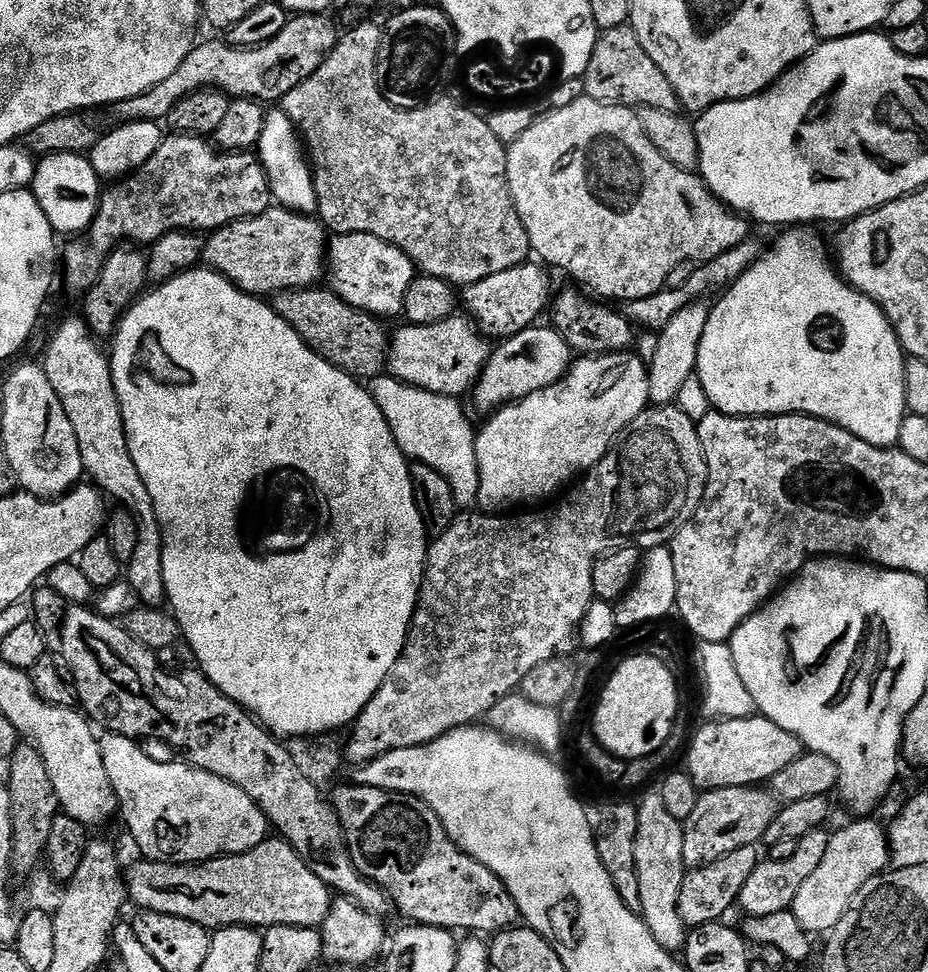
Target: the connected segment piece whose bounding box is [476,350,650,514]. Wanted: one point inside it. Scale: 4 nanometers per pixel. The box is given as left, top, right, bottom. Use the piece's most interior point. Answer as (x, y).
(527, 450)

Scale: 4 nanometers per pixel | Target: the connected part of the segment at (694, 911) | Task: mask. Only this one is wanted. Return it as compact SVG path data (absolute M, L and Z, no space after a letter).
M755 844L742 846L722 858L718 858L718 862L710 862L701 868L685 871L682 894L678 894L678 906L685 928L691 930L698 926L723 921L727 917L724 915L732 907L734 909L737 907L742 888L754 874L755 868L762 863L760 850Z

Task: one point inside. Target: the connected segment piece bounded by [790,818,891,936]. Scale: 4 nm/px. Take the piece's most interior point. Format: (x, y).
(856, 853)

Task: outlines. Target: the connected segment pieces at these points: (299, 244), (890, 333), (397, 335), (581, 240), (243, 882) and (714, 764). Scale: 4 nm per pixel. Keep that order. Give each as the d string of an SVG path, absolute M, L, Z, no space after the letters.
M273 206L254 218L230 222L211 233L204 241L203 263L211 271L225 276L236 288L257 298L272 298L278 292L295 288L311 288L321 283L326 272L326 229L315 215Z
M792 226L781 232L784 233L777 238L776 245L769 252L767 249L760 259L754 262L754 266L750 266L750 270L742 274L742 278L729 284L716 305L711 305L709 321L706 322L706 330L703 331L701 344L698 346L695 371L695 376L702 382L702 389L709 396L711 407L727 416L786 416L790 412L799 412L801 416L817 416L819 420L828 420L840 428L845 428L847 432L862 438L862 442L870 442L870 446L875 448L892 448L899 445L902 422L908 412L904 385L906 357L886 314L869 296L863 296L858 289L846 283L834 267L829 249L828 252L824 249L824 244L816 233L819 231L808 226Z
M457 314L448 320L436 322L430 326L405 323L403 327L398 329L397 332L393 331L391 333L388 346L386 368L394 379L427 392L457 398L464 398L467 392L469 395L475 389L476 383L480 381L480 376L484 373L484 367L492 357L494 348L488 337L480 333L480 329L472 323L467 315Z
M585 95L581 100L570 102L570 106L548 110L548 113L541 120L540 117L533 119L530 130L526 130L526 134L522 134L522 138L507 145L507 149L510 194L514 198L514 206L518 210L518 214L522 218L522 226L526 226L526 234L532 243L532 252L535 255L540 255L539 259L545 265L553 264L554 267L561 268L566 275L573 276L577 280L577 282L575 281L577 285L585 284L585 286L580 286L583 286L593 297L599 298L601 301L616 302L612 300L617 300L617 302L623 302L638 298L650 298L650 294L658 294L665 288L670 272L679 263L689 260L697 266L706 264L709 260L718 258L718 254L726 254L726 250L734 250L734 246L749 239L749 221L733 212L727 204L723 204L708 189L703 176L674 166L674 162L670 162L670 158L666 158L666 154L662 154L662 150L658 150L658 146L654 146L654 142L650 142L646 130L642 130L639 115L631 108L624 108L620 104L603 104Z
M269 838L261 842L256 848L250 849L248 852L240 852L236 856L217 856L215 860L205 860L199 864L166 864L141 859L141 864L136 864L132 869L126 872L126 896L129 901L132 900L137 905L137 909L145 912L157 912L158 914L170 914L171 916L181 916L190 922L194 922L198 926L209 930L217 928L233 928L241 924L243 928L254 928L257 930L267 930L274 926L302 926L303 928L320 928L324 919L328 916L329 910L332 909L333 893L322 882L322 878L318 878L318 874L312 869L312 865L300 857L299 854L292 849L292 845L283 838Z
M753 714L741 720L717 720L700 728L688 748L686 771L700 790L764 786L802 754L799 738L773 720Z

